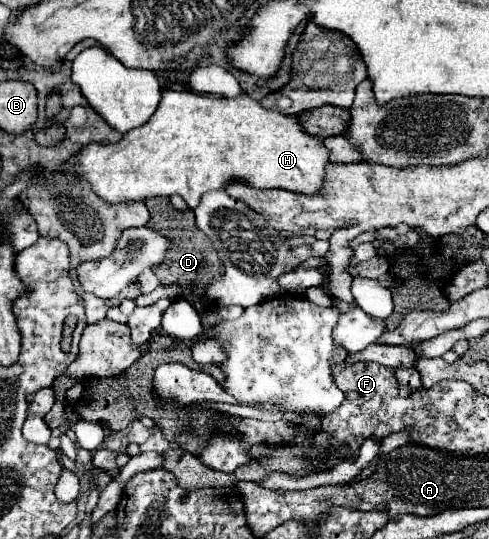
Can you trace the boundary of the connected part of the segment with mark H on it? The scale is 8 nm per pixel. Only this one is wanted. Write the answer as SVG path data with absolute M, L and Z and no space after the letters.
M164 89L160 105L148 123L124 133L124 137L114 145L90 143L82 147L64 163L60 175L72 175L86 181L90 189L108 203L180 195L194 209L206 191L222 189L232 179L246 179L246 183L258 189L288 189L312 195L322 185L324 167L328 161L328 151L324 149L322 141L306 135L294 117L264 109L248 95L226 99L196 91Z

